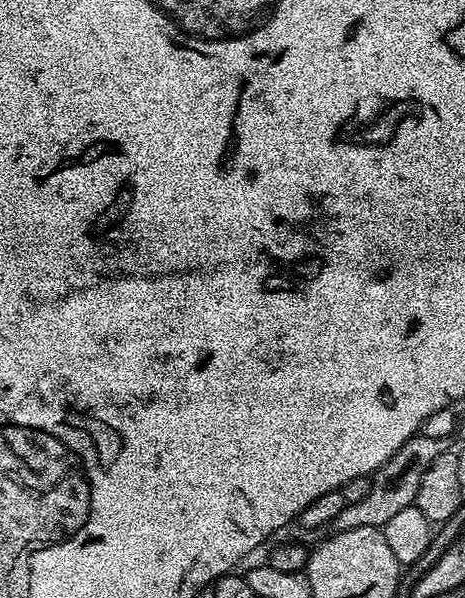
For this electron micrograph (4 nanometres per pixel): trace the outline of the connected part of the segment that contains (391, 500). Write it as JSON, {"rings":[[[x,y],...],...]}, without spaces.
{"rings":[[[420,435],[407,439],[403,447],[399,447],[399,451],[395,451],[395,455],[391,455],[391,459],[387,459],[387,463],[383,463],[377,468],[377,472],[372,474],[367,495],[363,495],[363,499],[358,501],[346,503],[339,515],[325,525],[304,530],[304,544],[309,547],[319,545],[326,537],[343,531],[355,531],[355,527],[381,529],[398,511],[403,511],[403,507],[416,502],[419,483],[427,467],[446,451],[446,439],[427,439]]]}

